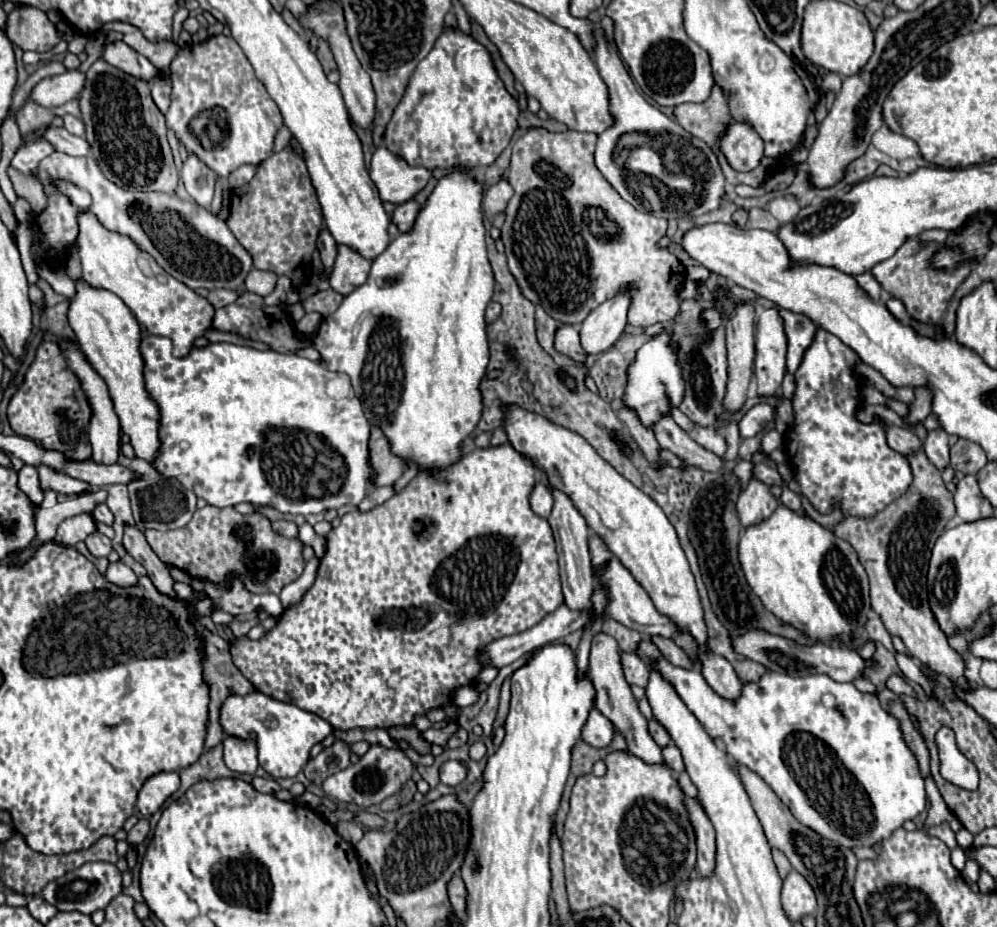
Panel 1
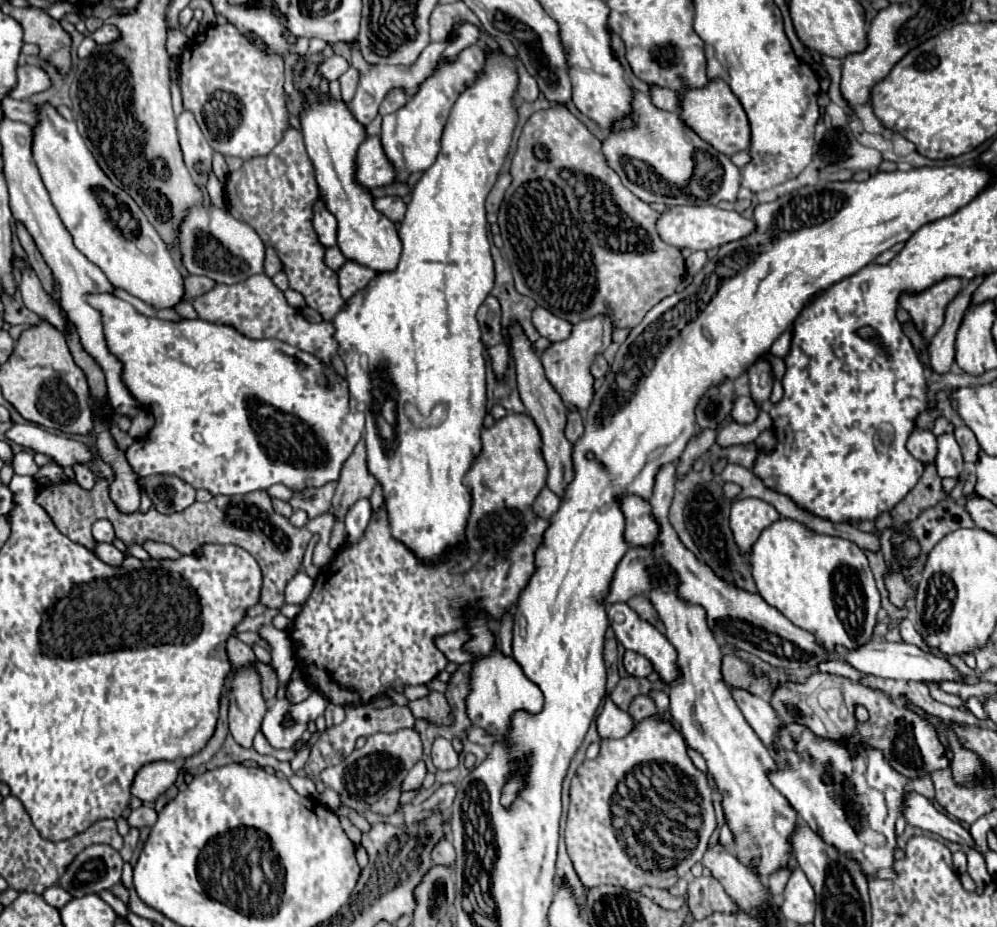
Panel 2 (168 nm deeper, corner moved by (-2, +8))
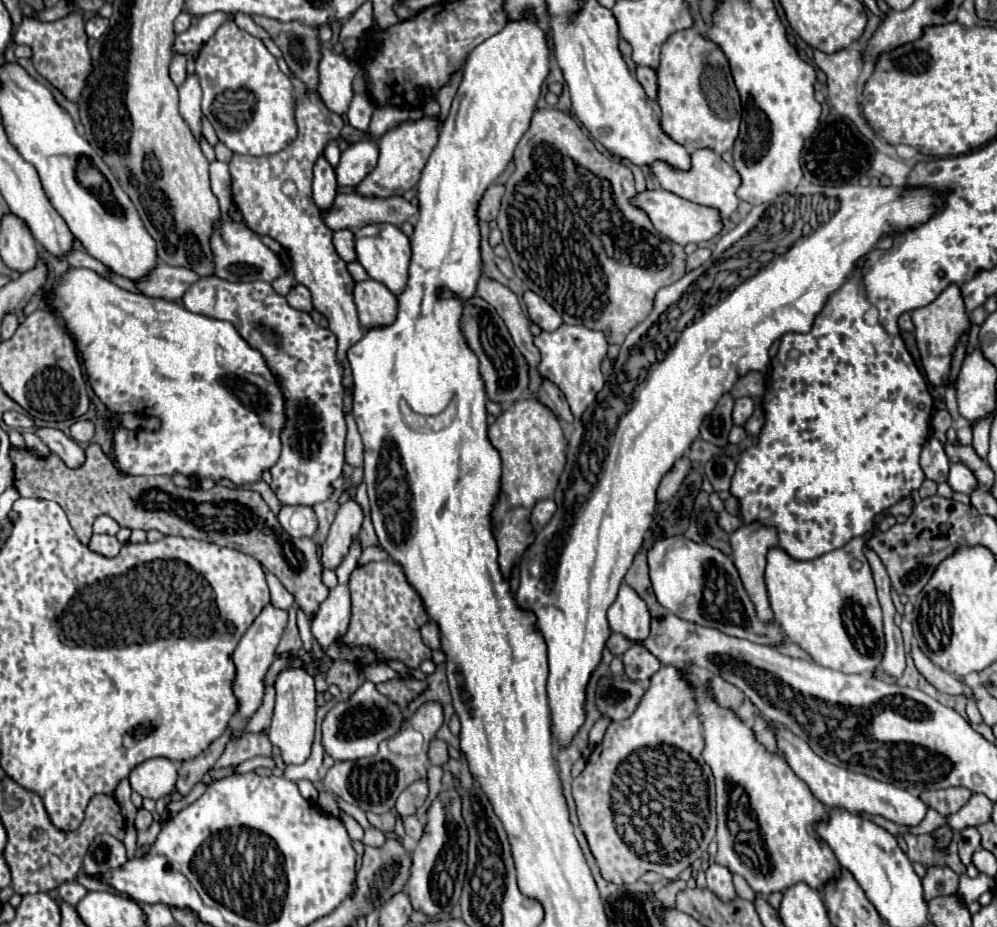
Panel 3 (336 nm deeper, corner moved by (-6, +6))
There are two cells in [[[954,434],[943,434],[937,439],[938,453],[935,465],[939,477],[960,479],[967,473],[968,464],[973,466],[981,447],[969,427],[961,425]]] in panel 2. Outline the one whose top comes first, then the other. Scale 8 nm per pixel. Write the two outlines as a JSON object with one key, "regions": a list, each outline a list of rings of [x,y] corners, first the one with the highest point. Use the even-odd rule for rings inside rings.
{"regions":[[[[961,425],[954,429],[954,437],[957,444],[961,447],[964,460],[967,464],[973,466],[977,461],[977,456],[981,447],[977,441],[977,437],[969,427]]],[[[943,434],[937,439],[938,453],[935,465],[939,477],[960,479],[967,473],[968,464],[964,460],[961,447],[957,444],[954,434]]]]}

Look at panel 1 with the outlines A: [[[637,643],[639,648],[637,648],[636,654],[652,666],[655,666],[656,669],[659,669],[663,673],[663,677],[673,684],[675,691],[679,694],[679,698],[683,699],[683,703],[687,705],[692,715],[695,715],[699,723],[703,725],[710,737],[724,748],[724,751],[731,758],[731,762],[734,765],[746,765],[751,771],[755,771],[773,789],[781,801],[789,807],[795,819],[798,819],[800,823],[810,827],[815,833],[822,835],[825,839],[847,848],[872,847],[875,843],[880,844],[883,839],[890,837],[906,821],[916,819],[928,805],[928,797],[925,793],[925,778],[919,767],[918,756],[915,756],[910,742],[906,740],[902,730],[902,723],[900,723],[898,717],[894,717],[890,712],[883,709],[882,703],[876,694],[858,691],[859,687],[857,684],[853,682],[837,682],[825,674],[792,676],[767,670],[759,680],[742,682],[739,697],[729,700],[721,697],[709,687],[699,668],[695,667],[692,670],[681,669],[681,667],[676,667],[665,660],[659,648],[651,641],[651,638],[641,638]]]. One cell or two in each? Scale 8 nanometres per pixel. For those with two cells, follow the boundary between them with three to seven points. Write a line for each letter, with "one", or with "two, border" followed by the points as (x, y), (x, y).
A: one

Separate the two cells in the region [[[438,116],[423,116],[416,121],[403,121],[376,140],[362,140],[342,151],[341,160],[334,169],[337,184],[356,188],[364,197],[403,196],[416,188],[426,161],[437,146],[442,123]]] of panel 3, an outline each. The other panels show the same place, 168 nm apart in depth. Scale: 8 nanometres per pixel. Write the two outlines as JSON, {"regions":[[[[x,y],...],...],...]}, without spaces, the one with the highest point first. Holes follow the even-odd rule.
{"regions":[[[[423,116],[416,121],[403,121],[392,127],[377,140],[379,158],[377,166],[359,185],[356,192],[364,197],[403,196],[406,191],[416,188],[425,168],[426,161],[437,146],[442,123],[438,116]]],[[[362,140],[342,151],[341,160],[334,169],[337,184],[356,188],[377,166],[379,149],[376,140]]]]}

